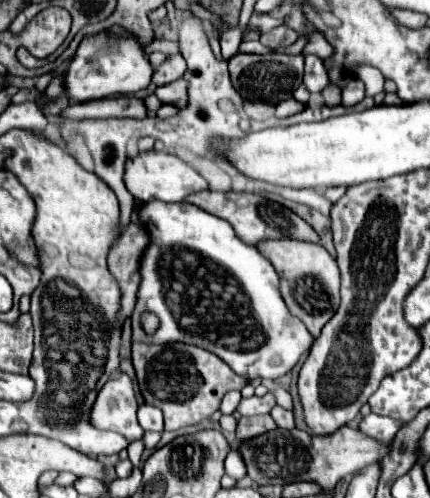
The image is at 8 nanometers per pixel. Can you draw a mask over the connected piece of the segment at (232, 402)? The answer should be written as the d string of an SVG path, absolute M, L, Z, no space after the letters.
M230 391L230 393L226 393L226 397L224 397L222 403L220 403L220 411L226 413L226 415L234 413L236 407L238 407L238 403L240 403L240 399L242 399L240 391Z

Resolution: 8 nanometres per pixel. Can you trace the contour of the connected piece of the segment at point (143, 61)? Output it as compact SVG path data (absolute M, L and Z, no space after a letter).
M114 25L108 31L86 35L78 45L66 73L66 95L72 103L84 103L112 95L134 95L150 85L152 73L154 67L150 65L148 55L144 53L144 47L138 43L138 39L124 27Z

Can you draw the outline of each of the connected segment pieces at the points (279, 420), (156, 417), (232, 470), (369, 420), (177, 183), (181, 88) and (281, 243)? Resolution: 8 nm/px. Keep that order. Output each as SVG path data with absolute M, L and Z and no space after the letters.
M274 407L270 411L270 415L272 415L272 419L276 421L278 427L282 427L282 429L294 429L294 415L292 415L292 411L286 411L282 407Z
M142 405L138 409L138 421L140 421L140 427L144 431L158 431L158 433L164 431L162 411L160 409L154 409L152 405Z
M230 451L228 457L226 457L226 475L234 477L236 481L240 481L244 475L246 475L246 467L242 465L242 459L240 459L240 453L238 451Z
M370 413L360 421L358 431L362 431L364 435L368 435L372 439L378 439L380 443L388 443L394 439L394 435L400 427L402 425L398 425L396 421L390 421L390 417L380 417L380 415Z
M156 149L138 153L136 157L128 157L126 171L124 171L124 183L126 183L126 189L142 203L146 203L150 199L176 203L176 201L184 201L190 193L208 189L206 179L196 169L192 169L188 163L184 163L178 157L174 157L166 151L156 151Z
M178 79L174 83L158 87L154 93L158 95L158 99L162 99L162 103L184 107L188 103L188 81L186 79Z
M298 239L260 241L256 249L274 265L280 277L280 293L290 313L308 327L312 337L318 337L340 305L340 273L334 257L322 245Z

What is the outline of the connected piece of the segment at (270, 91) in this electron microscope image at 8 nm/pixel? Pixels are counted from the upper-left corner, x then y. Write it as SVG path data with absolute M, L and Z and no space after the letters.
M238 53L228 61L228 65L230 65L230 75L238 93L246 99L256 99L256 101L274 101L274 99L292 97L292 93L300 87L304 77L304 55Z

